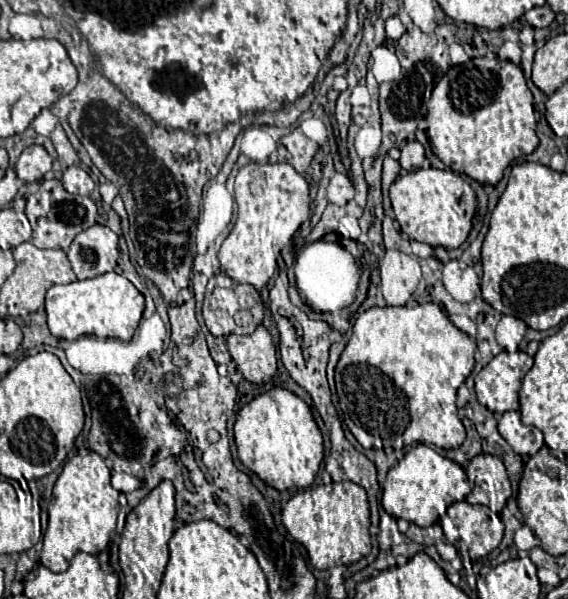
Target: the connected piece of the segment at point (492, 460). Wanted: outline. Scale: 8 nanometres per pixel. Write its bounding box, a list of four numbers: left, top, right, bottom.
[465,453,511,513]

